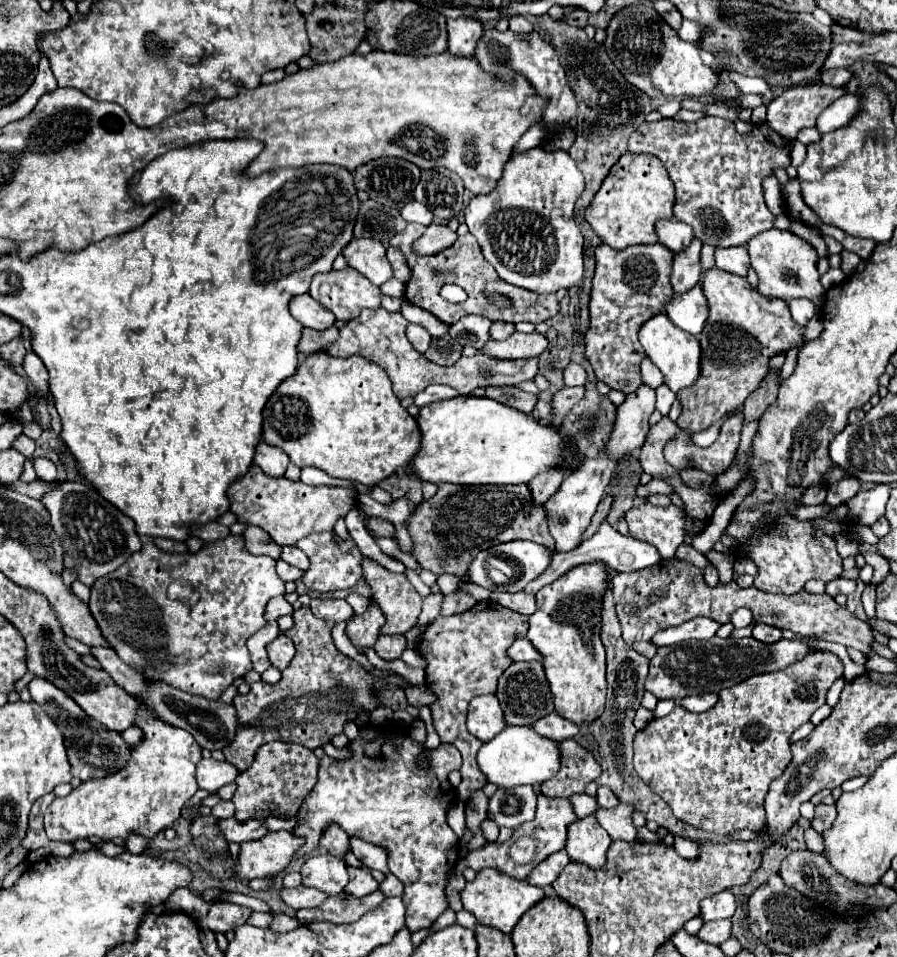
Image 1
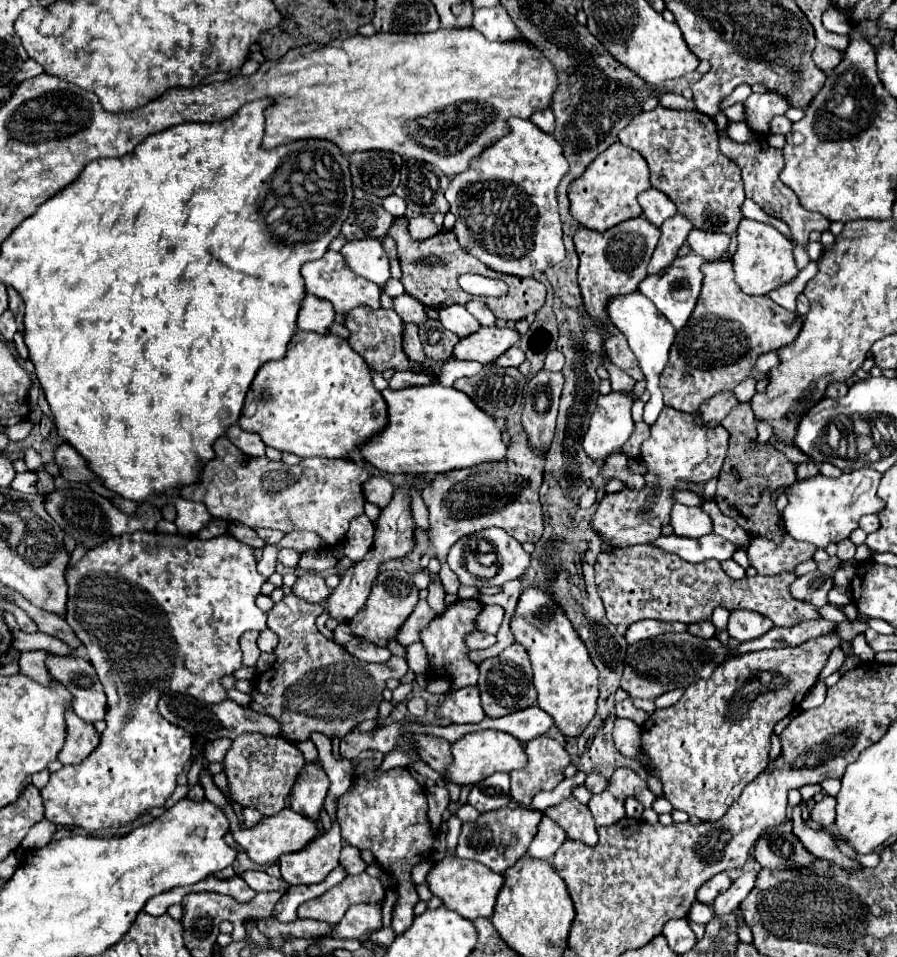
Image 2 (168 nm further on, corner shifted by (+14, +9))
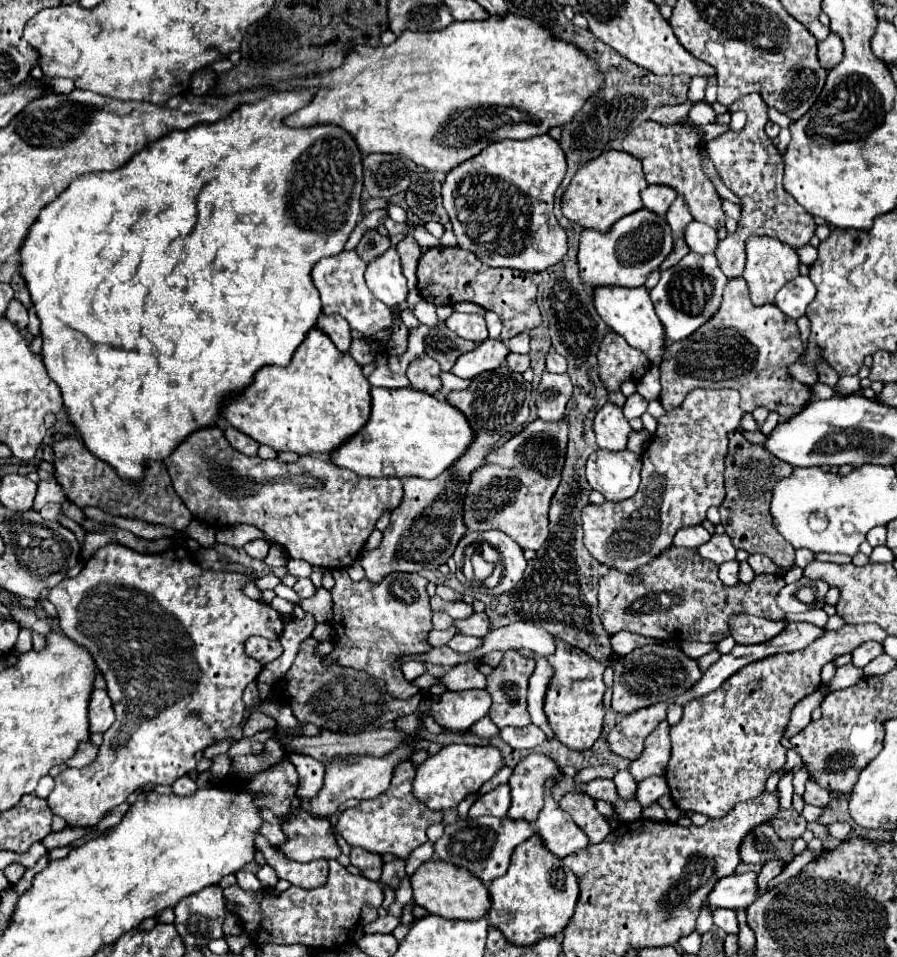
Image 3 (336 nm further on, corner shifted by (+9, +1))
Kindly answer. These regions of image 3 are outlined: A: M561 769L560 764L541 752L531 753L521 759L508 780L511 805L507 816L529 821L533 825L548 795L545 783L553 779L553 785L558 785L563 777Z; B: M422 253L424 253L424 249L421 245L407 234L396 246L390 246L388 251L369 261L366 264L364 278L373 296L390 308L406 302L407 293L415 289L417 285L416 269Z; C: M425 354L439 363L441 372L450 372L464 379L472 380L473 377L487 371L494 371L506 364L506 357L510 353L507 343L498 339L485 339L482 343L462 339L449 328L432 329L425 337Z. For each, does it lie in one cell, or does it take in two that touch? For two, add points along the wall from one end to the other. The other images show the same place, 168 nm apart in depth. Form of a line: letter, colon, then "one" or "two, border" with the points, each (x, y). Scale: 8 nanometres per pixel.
A: one
B: two, border (396, 246), (395, 250), (401, 263), (401, 271), (406, 281), (406, 287), (409, 290)
C: two, border (479, 344), (465, 352), (454, 363), (450, 372)

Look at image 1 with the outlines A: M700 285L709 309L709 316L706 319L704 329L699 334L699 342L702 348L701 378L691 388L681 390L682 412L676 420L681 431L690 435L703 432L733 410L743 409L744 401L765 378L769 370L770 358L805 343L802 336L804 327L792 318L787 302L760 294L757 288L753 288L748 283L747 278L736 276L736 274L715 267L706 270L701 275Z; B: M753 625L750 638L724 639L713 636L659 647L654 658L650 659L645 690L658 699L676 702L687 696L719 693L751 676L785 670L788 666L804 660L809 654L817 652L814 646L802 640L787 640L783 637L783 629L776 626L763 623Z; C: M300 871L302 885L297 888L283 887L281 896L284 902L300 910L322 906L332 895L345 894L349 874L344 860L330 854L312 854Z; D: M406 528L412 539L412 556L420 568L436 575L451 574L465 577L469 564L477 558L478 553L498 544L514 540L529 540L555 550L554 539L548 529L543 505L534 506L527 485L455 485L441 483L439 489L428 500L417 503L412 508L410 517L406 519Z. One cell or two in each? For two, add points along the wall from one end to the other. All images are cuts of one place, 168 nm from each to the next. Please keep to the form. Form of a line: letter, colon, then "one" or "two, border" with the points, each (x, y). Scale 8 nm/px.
A: one
B: two, border (752, 637), (766, 643), (772, 643), (782, 638)
C: two, border (302, 885), (319, 889), (329, 895)
D: one

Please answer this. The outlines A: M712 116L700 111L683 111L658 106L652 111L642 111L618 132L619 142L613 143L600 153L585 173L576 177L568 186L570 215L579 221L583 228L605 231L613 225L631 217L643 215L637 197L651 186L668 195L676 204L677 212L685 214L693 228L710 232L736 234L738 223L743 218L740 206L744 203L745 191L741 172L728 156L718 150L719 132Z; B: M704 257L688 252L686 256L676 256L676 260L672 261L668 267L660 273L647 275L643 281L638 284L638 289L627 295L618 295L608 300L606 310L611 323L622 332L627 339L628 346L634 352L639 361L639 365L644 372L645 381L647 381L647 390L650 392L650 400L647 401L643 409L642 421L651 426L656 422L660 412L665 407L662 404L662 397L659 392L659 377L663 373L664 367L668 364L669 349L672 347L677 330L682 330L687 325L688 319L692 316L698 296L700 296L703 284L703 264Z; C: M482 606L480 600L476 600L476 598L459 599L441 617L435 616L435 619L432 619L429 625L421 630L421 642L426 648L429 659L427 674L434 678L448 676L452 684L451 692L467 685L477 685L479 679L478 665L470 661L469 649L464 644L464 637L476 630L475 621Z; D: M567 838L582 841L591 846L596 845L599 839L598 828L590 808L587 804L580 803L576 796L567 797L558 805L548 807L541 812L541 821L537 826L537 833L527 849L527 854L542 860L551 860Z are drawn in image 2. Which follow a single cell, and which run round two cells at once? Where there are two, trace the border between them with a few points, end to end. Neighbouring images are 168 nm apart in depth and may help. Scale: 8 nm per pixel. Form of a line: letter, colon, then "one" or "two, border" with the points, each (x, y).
A: two, border (618, 142), (633, 148), (643, 158), (648, 167), (648, 179), (651, 185)
B: two, border (637, 290), (657, 310), (677, 329)
C: one
D: two, border (545, 811), (557, 822), (568, 837)

